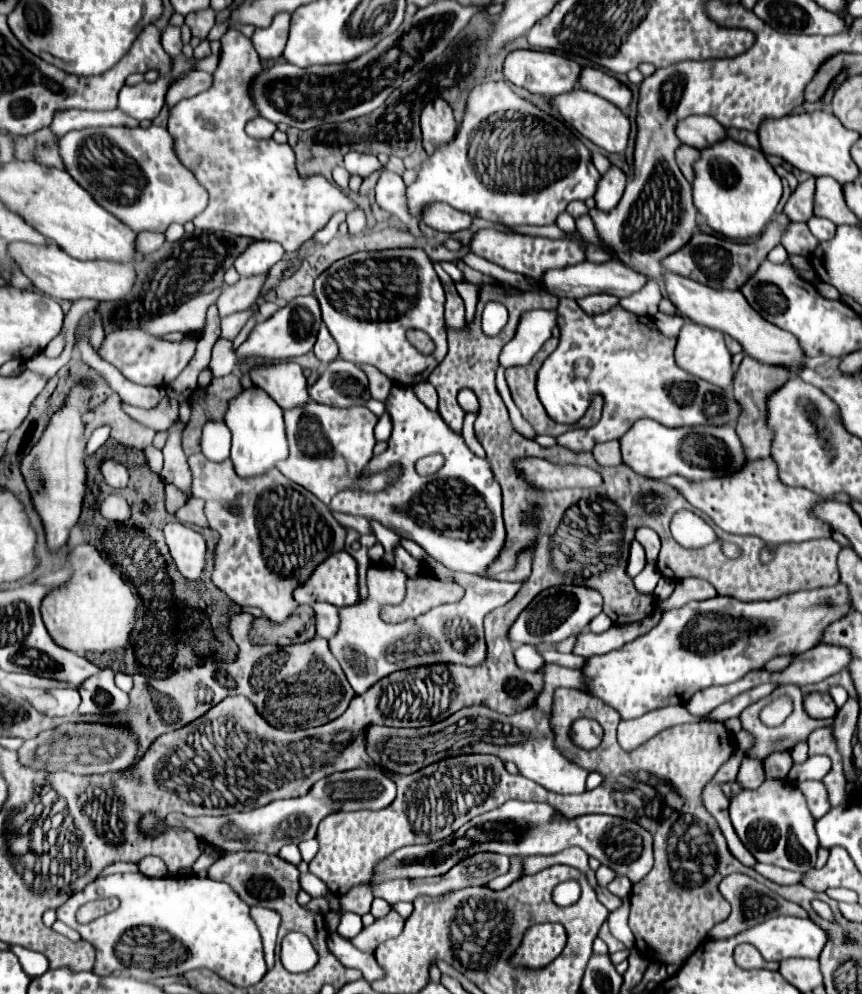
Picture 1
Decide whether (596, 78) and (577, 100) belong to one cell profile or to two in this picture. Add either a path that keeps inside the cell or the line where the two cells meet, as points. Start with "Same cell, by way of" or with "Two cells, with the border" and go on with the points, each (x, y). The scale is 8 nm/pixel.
Two cells, with the border (578, 87), (607, 99), (626, 113)

